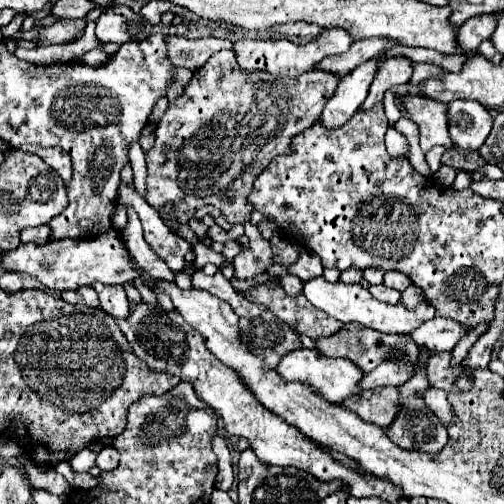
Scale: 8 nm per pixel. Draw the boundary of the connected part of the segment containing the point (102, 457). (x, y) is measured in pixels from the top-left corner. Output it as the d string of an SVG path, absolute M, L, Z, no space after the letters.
M103 447L97 453L97 467L103 471L111 471L119 463L119 453L113 447Z

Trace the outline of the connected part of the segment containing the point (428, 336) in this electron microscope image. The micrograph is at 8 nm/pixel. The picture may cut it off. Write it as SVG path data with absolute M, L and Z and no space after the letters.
M435 317L417 327L411 337L417 345L425 345L431 351L451 351L469 331L471 327L463 327L445 317Z

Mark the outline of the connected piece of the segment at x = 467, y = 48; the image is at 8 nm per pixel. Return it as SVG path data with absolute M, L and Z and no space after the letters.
M483 15L481 19L479 17L471 17L459 27L457 45L467 55L473 55L477 51L477 47L481 45L481 41L491 37L493 29L495 29L495 19L489 19L489 15Z

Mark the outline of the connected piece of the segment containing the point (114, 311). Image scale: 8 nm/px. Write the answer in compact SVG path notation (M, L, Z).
M93 283L91 287L97 291L103 311L107 311L115 319L129 319L131 309L129 309L129 301L125 297L123 287L119 287L119 285L103 285L103 283Z

